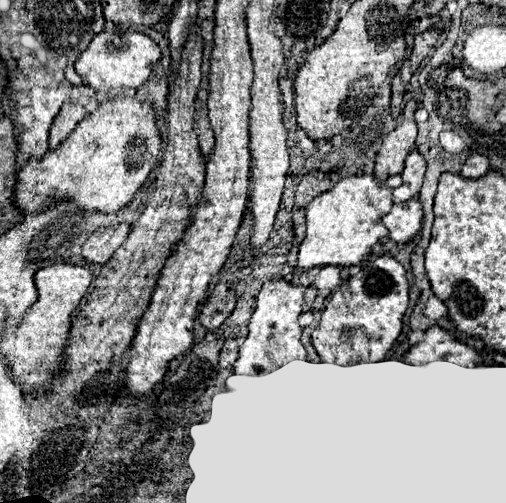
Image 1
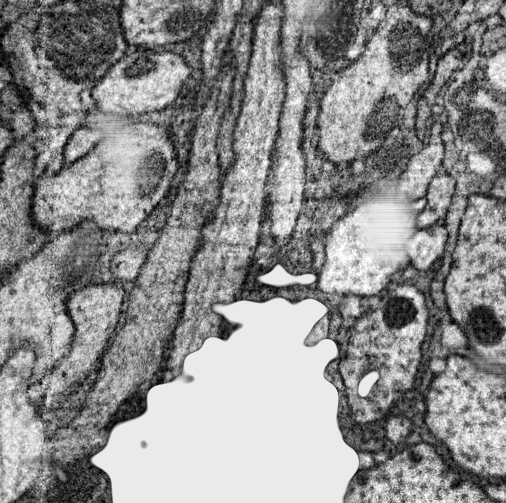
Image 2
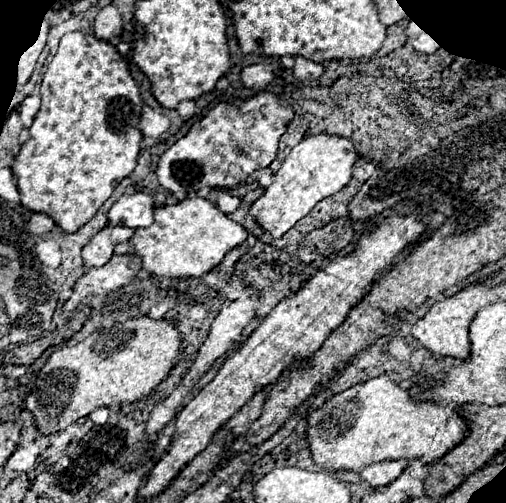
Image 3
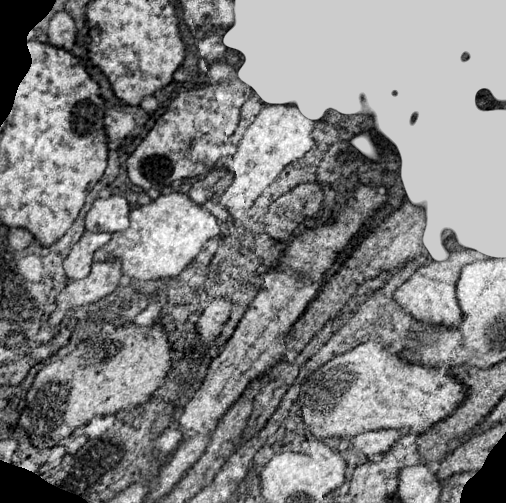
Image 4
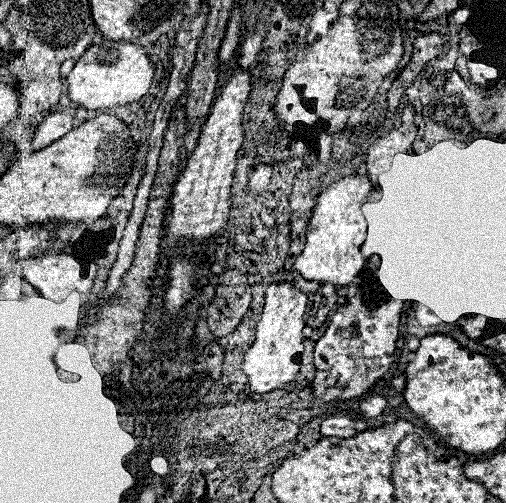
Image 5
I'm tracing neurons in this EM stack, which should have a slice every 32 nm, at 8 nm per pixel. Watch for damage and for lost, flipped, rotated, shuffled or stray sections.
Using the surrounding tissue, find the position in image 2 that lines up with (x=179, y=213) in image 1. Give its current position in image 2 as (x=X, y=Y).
(x=195, y=232)

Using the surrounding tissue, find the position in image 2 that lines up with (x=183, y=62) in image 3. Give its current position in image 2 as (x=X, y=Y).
(x=466, y=403)

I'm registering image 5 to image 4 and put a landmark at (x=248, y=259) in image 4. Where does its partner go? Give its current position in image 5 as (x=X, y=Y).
(x=254, y=252)

